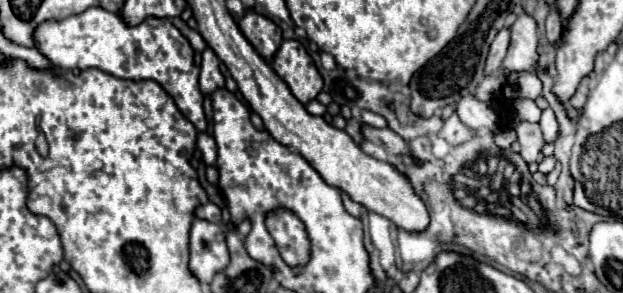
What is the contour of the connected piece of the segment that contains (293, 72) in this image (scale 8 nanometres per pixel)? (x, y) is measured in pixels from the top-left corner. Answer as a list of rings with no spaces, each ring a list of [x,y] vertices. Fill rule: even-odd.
[[[284,40],[272,62],[274,72],[288,84],[302,104],[314,100],[322,90],[322,76],[298,40]]]

